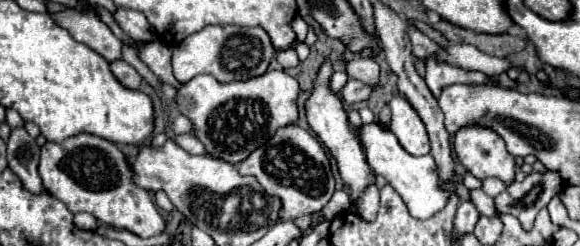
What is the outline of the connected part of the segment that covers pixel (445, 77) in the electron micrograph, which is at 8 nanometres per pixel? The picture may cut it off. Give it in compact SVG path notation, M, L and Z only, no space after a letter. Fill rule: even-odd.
M436 56L426 58L426 84L432 90L434 96L440 96L440 90L448 84L486 84L492 80L488 74L482 72L468 72L458 66L452 66L444 60L438 60Z

